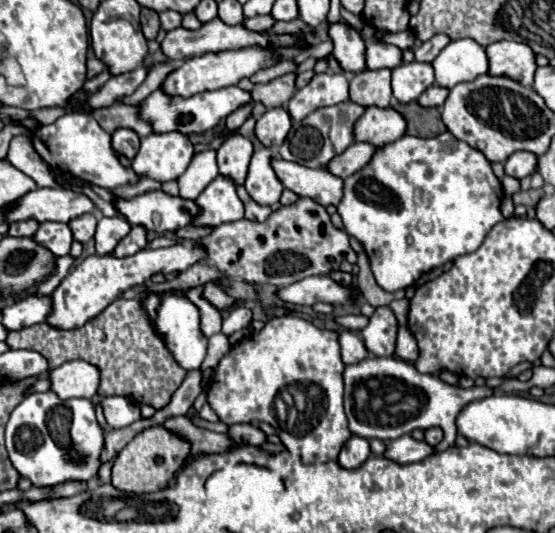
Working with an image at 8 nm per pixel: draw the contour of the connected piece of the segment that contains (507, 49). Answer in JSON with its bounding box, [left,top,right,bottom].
[486,42,536,86]

